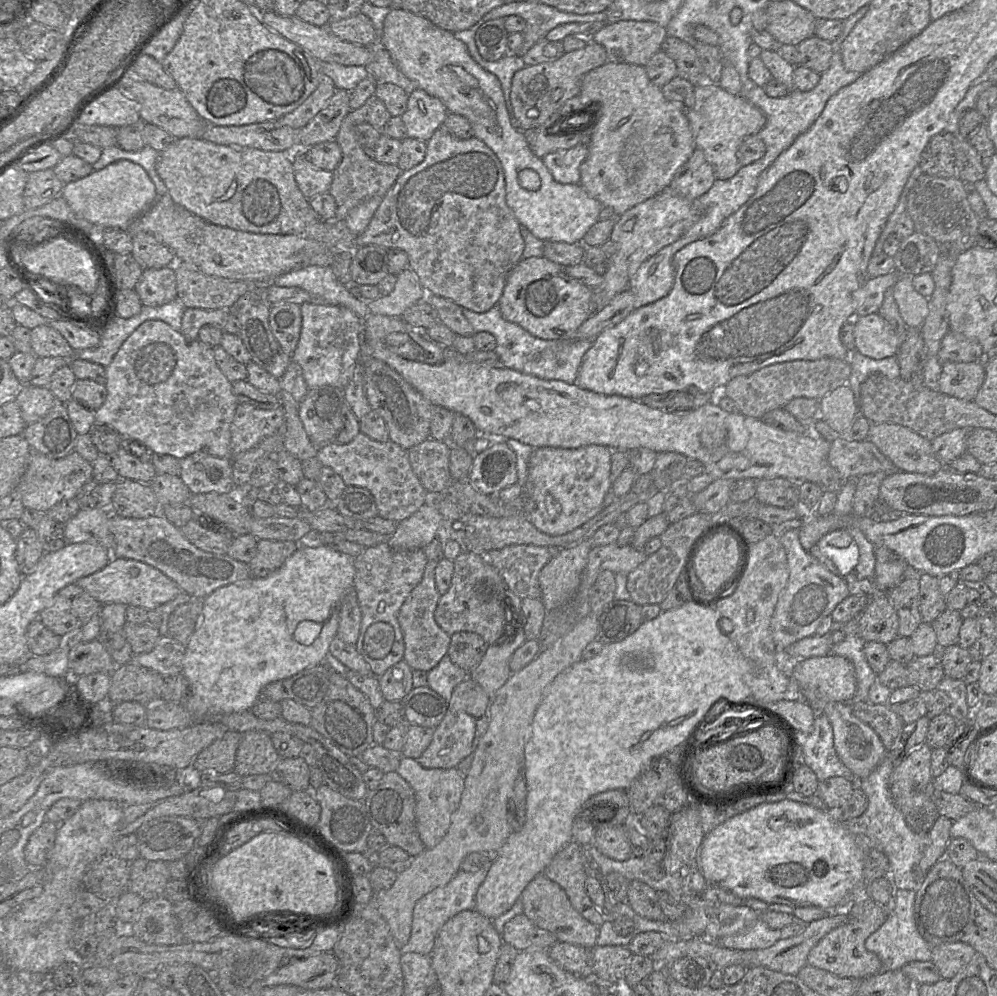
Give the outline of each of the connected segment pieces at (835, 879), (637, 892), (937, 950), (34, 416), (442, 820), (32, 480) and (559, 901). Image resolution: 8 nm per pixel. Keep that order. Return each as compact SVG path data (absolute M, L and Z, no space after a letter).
M781 800L774 803L762 803L743 813L735 815L715 827L704 836L698 853L698 869L711 884L717 884L728 889L741 899L756 898L769 904L784 904L790 907L815 906L827 911L833 911L842 903L862 878L863 853L856 845L852 835L841 823L831 815L831 810L823 812L810 805L792 800Z
M633 880L629 882L627 902L641 917L665 921L666 917L658 902L658 893L644 882Z
M946 943L932 949L932 962L938 968L941 978L950 979L972 960L975 953L969 944Z
M23 385L15 401L26 427L41 419L54 406L56 397L49 387Z
M401 757L396 772L411 786L415 794L416 828L425 849L436 846L445 836L451 817L460 804L464 776L456 768L425 769L417 759Z
M30 448L30 457L16 492L25 508L34 509L43 514L62 500L75 498L82 486L91 479L93 479L92 463L75 450L66 457L57 459L32 452Z
M543 873L529 882L522 891L520 899L523 905L523 914L537 927L550 932L557 942L566 942L586 949L592 949L596 945L598 927L579 914L571 905L565 891Z

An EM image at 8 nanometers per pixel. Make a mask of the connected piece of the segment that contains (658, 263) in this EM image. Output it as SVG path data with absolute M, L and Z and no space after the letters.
M682 235L641 264L629 283L634 296L634 309L654 303L669 294L675 280L673 257L684 246L702 239Z

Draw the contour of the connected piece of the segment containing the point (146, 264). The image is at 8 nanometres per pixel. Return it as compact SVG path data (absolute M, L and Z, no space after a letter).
M149 233L132 236L131 255L142 269L161 269L176 262L173 251Z

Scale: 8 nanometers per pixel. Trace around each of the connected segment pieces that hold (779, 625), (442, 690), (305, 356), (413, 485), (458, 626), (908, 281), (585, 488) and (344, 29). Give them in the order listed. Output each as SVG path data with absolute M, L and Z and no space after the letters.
M799 524L784 527L780 536L789 566L789 579L781 591L771 619L774 641L779 649L815 635L821 621L831 615L835 607L850 595L847 582L829 571L814 556L806 551L799 540Z
M447 655L427 673L427 687L443 697L447 704L454 689L469 678L469 673L455 665Z
M306 302L300 307L302 328L291 360L301 367L309 389L327 385L345 389L351 380L356 364L360 361L363 319L341 305Z
M360 432L347 444L333 442L324 446L316 458L333 469L346 486L368 489L375 499L377 514L384 519L399 523L431 499L412 470L407 450L390 440L380 442Z
M462 551L453 561L454 571L449 590L440 596L435 621L449 636L457 632L474 632L479 634L488 645L505 644L515 634L515 617L507 635L503 636L507 624L504 606L510 600L505 597L506 585L496 568L484 555Z
M900 275L893 286L893 293L906 326L909 329L919 329L929 313L928 298L914 288L913 276Z
M591 444L579 448L535 448L530 456L523 493L535 502L529 521L541 532L559 536L571 532L596 516L611 490L610 448Z
M360 12L345 19L330 21L328 29L344 41L369 47L375 39L372 21Z

